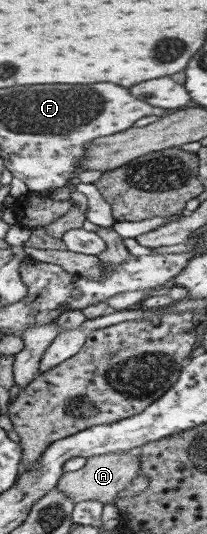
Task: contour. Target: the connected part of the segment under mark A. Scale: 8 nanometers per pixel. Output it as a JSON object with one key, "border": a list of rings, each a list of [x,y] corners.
{"border":[[[134,449],[129,451],[120,451],[120,453],[108,453],[106,455],[96,455],[86,458],[86,463],[78,471],[63,473],[54,491],[62,493],[74,504],[86,499],[100,501],[102,506],[112,504],[116,494],[130,484],[132,478],[140,470],[140,457]]]}

